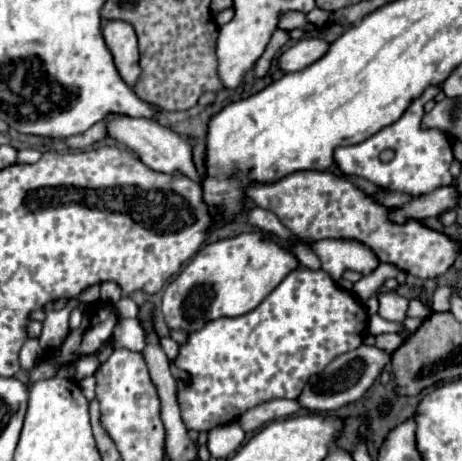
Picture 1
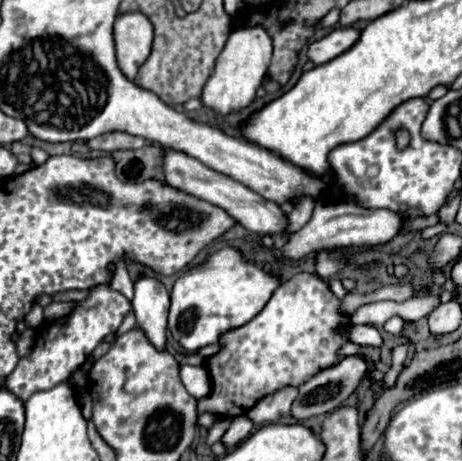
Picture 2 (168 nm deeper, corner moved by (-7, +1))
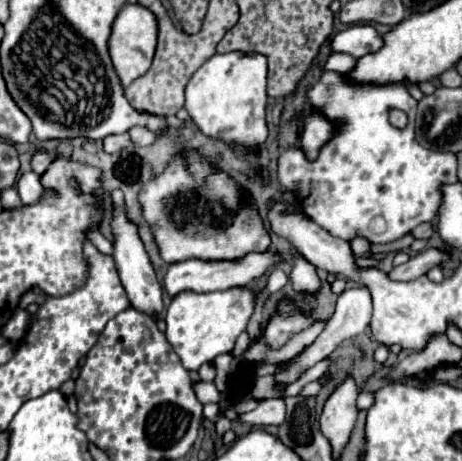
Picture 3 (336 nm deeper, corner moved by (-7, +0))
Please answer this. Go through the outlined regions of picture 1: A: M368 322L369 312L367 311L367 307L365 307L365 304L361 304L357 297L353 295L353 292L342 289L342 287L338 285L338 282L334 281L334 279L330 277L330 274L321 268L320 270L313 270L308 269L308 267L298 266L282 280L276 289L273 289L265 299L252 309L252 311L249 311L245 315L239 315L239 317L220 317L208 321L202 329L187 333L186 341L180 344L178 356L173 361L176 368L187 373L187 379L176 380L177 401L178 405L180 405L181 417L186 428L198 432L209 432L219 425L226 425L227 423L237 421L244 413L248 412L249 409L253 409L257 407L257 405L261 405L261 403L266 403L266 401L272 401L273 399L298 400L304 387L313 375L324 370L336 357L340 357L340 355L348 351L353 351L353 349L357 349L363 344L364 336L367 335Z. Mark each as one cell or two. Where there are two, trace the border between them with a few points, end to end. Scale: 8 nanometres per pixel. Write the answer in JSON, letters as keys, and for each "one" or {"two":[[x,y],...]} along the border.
{"A":"one"}

